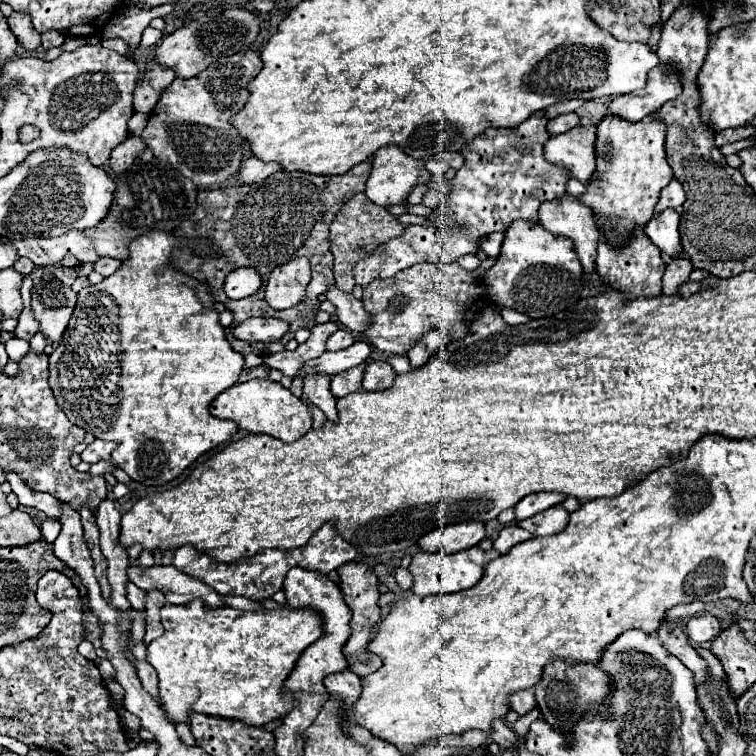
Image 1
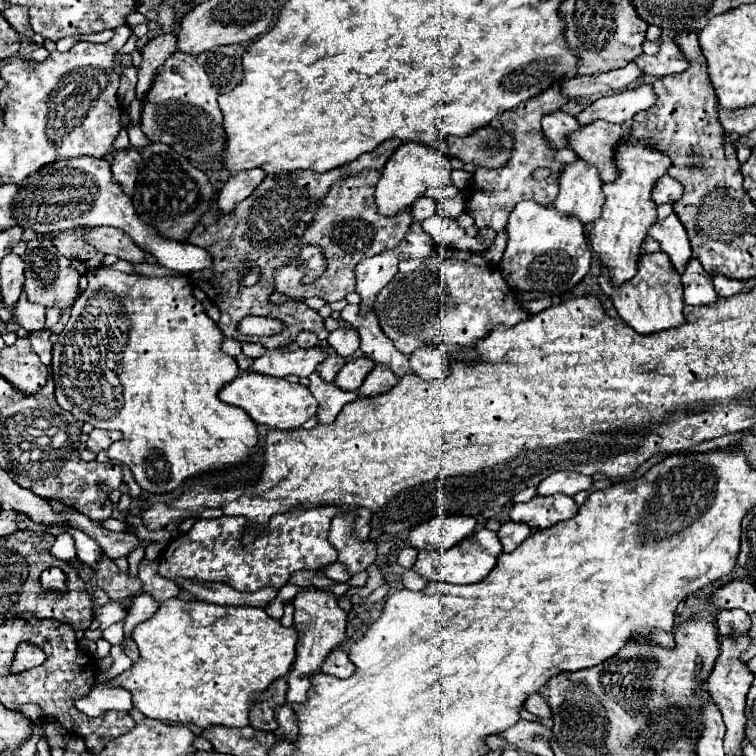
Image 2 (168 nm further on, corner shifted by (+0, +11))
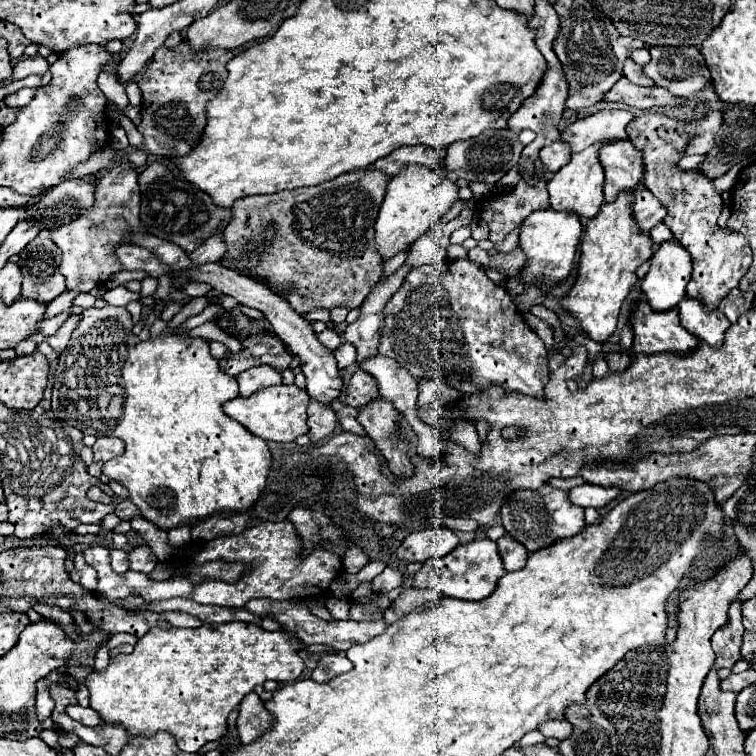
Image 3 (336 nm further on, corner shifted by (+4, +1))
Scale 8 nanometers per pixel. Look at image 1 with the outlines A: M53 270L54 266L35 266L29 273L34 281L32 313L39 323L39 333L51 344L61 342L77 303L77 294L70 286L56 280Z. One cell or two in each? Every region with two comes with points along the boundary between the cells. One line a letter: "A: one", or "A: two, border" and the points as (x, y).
A: one

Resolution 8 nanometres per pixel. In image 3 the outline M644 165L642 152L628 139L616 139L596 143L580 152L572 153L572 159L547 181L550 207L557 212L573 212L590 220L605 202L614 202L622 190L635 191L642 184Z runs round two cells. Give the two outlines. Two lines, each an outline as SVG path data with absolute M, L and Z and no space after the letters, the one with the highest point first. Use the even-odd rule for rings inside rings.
M628 139L607 141L599 148L598 161L604 169L605 202L614 202L622 190L635 191L642 184L642 152Z
M596 143L580 152L572 153L570 162L551 175L547 181L550 207L557 212L573 212L586 220L590 220L598 214L600 207L605 203L603 194L604 169L598 161L599 148L604 143Z

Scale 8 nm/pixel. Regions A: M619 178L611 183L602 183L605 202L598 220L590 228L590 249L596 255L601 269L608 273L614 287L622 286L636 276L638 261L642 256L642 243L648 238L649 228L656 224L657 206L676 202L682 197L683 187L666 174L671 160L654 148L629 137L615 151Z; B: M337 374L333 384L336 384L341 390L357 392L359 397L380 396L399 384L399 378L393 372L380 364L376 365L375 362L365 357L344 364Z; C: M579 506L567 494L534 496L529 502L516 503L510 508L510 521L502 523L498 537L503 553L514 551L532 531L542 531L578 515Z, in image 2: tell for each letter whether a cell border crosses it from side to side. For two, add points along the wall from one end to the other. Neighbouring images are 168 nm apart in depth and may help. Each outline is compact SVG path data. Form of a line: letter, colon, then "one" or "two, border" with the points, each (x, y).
A: two, border (665, 174), (653, 184), (650, 192), (650, 199), (656, 206)
B: two, border (377, 365), (365, 377), (357, 391)
C: two, border (510, 520), (525, 523), (533, 530)

